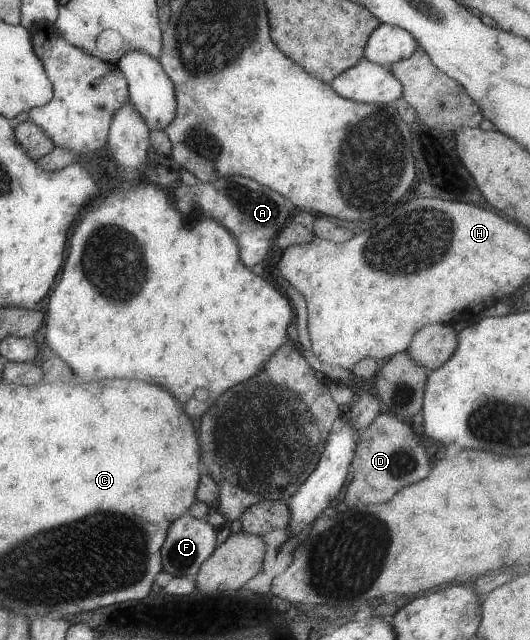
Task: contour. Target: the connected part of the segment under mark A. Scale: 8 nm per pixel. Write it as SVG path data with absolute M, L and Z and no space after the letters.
M223 175L211 182L177 186L173 198L175 208L180 213L187 215L197 205L200 208L199 217L216 220L229 231L237 243L239 260L247 268L265 260L271 238L283 228L289 216L282 196L277 196L277 192L271 192L269 188L239 175Z

